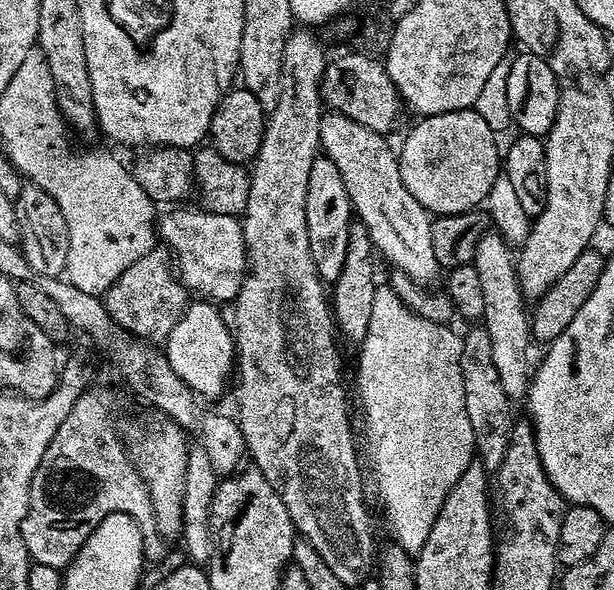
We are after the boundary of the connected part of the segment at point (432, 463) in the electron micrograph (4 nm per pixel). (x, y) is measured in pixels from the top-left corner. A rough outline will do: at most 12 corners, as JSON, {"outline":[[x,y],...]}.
{"outline":[[376,287],[363,440],[418,554],[475,456],[463,341]]}

